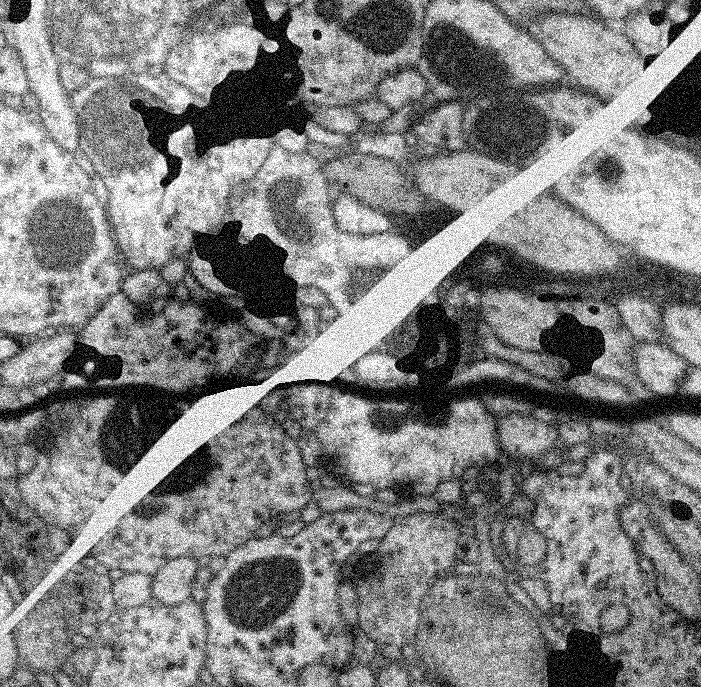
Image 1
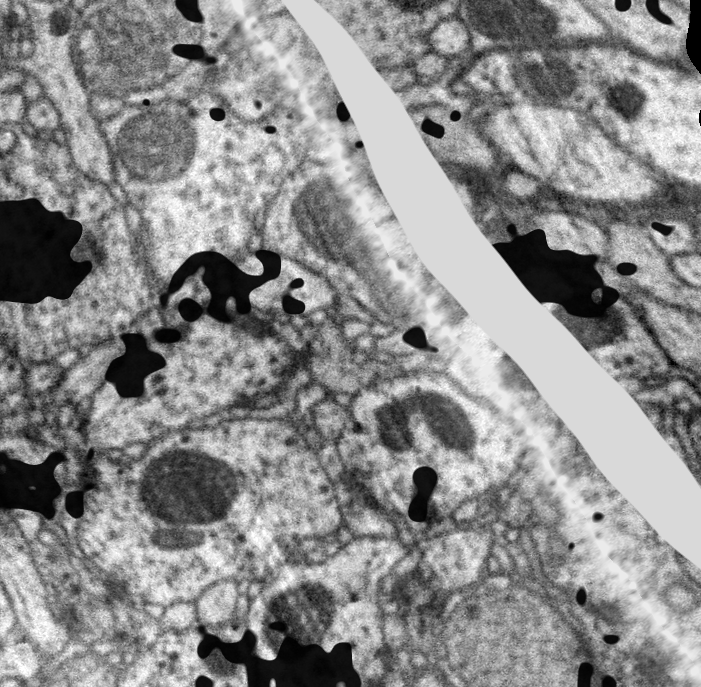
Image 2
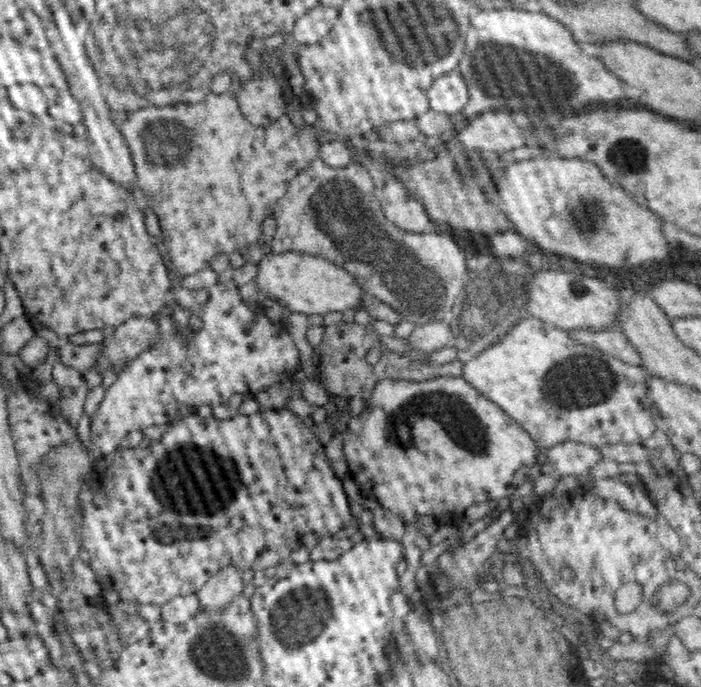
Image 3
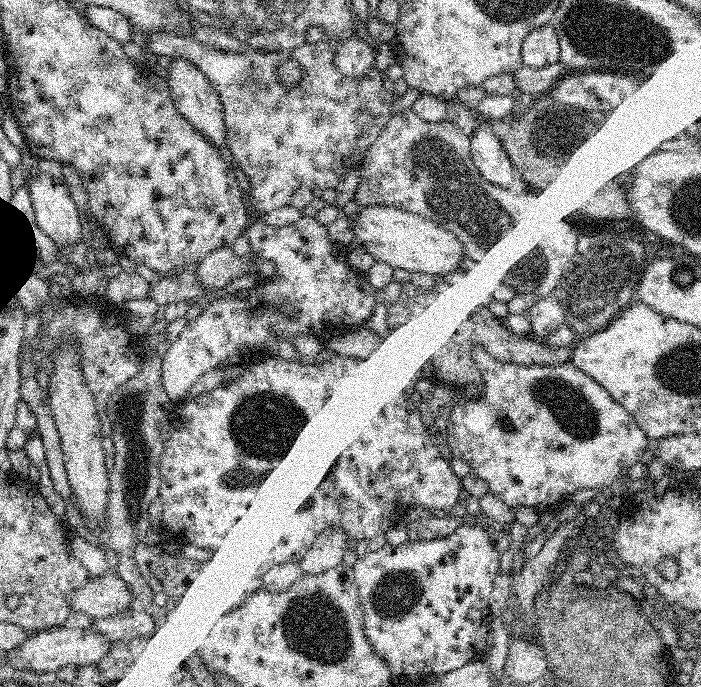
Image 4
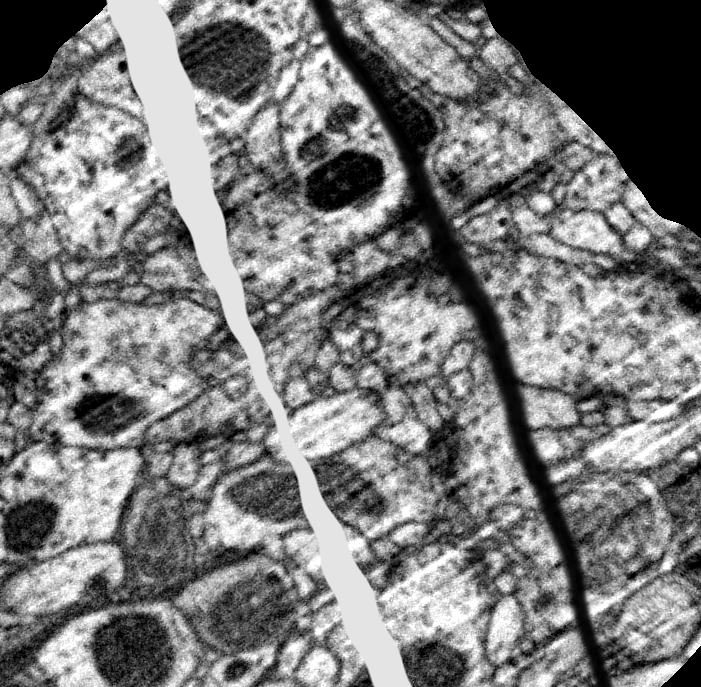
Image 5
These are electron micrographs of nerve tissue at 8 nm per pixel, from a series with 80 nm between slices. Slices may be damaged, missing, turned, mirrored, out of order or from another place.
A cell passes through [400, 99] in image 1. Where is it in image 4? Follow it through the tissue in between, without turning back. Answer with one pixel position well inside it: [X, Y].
[542, 48]

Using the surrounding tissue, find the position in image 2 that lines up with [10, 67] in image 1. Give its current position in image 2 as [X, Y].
[37, 105]

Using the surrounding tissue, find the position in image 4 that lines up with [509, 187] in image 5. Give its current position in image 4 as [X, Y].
[100, 303]

